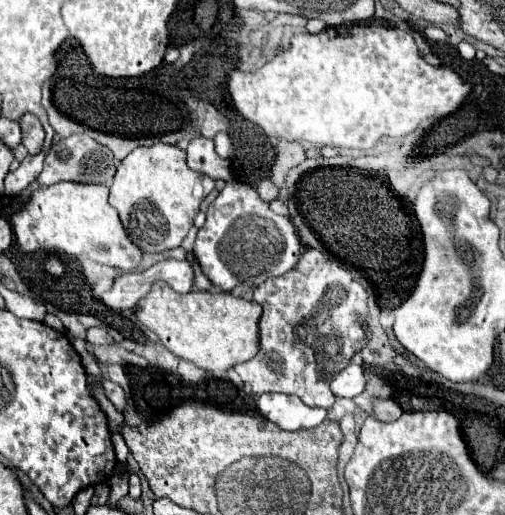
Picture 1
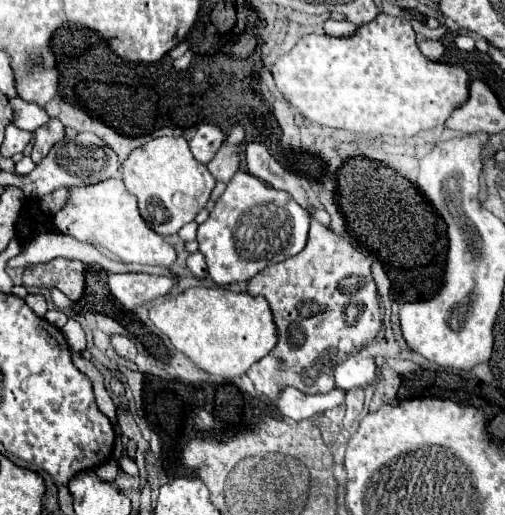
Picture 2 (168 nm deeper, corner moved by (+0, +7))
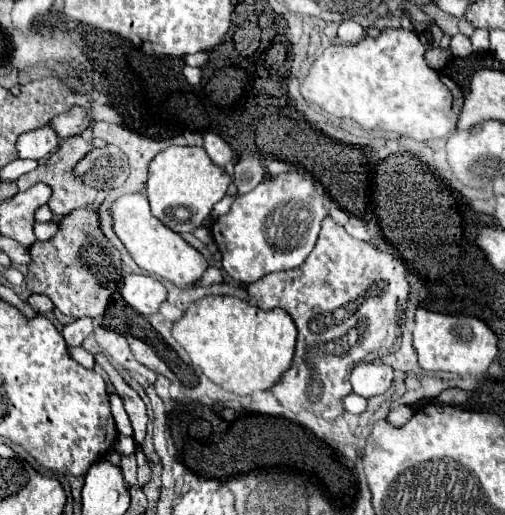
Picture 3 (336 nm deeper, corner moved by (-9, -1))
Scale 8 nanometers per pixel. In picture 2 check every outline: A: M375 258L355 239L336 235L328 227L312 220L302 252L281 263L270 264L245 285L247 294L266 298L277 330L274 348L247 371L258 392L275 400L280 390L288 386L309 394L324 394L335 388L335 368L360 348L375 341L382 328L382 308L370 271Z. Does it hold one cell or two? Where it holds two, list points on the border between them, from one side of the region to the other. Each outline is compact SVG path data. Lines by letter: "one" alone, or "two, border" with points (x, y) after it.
A: one

